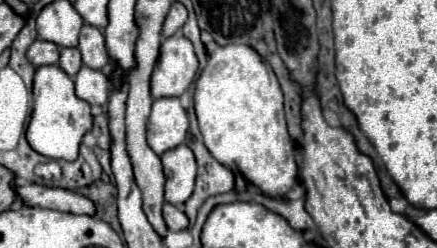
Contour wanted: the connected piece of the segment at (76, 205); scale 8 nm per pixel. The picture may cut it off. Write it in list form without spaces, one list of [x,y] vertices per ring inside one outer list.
[[[24,185],[24,187],[18,187],[16,191],[20,199],[32,207],[56,209],[56,211],[66,211],[74,215],[96,215],[96,205],[88,197],[76,191],[46,187],[46,185]]]

